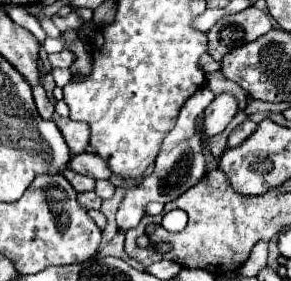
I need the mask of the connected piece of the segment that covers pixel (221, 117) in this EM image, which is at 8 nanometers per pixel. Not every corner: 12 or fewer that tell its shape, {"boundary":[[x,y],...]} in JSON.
{"boundary":[[221,93],[205,109],[203,133],[219,135],[237,113],[237,99]]}

